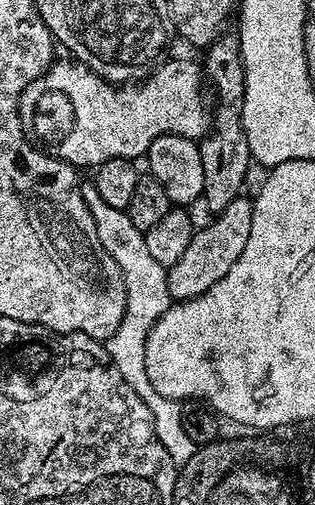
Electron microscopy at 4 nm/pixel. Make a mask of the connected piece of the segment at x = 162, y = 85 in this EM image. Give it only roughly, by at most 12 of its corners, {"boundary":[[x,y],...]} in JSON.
{"boundary":[[199,62],[119,87],[51,64],[18,104],[26,136],[75,167],[198,141]]}

